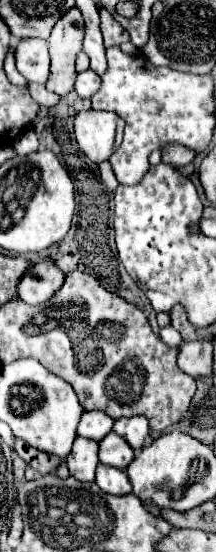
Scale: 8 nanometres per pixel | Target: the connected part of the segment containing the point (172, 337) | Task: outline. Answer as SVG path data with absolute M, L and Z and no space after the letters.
M167 326L167 328L161 328L161 340L171 346L171 348L177 348L181 344L181 334L173 328L173 326Z

